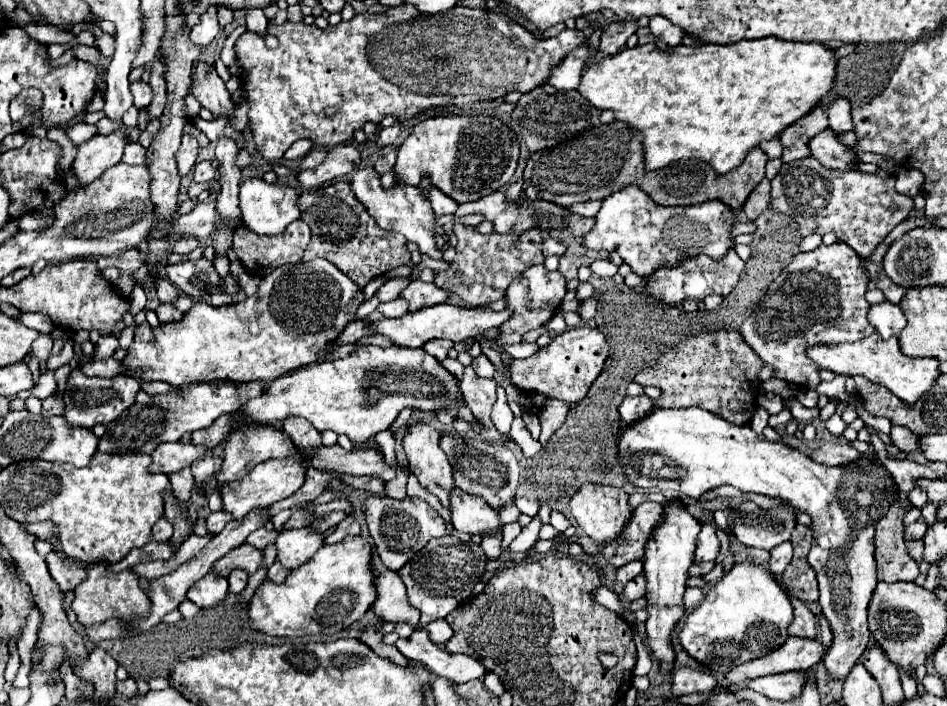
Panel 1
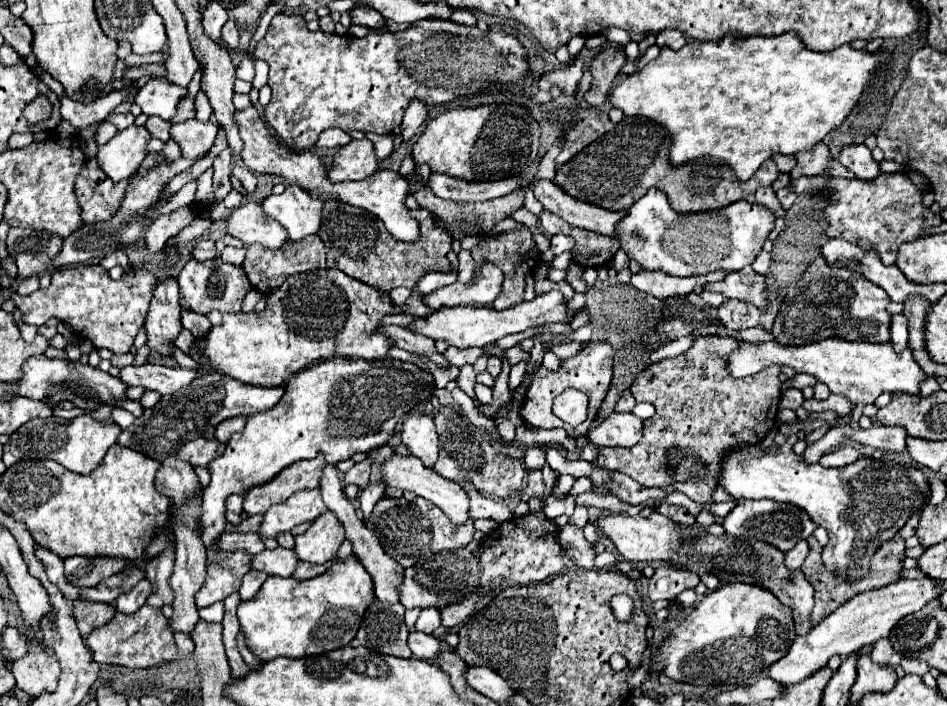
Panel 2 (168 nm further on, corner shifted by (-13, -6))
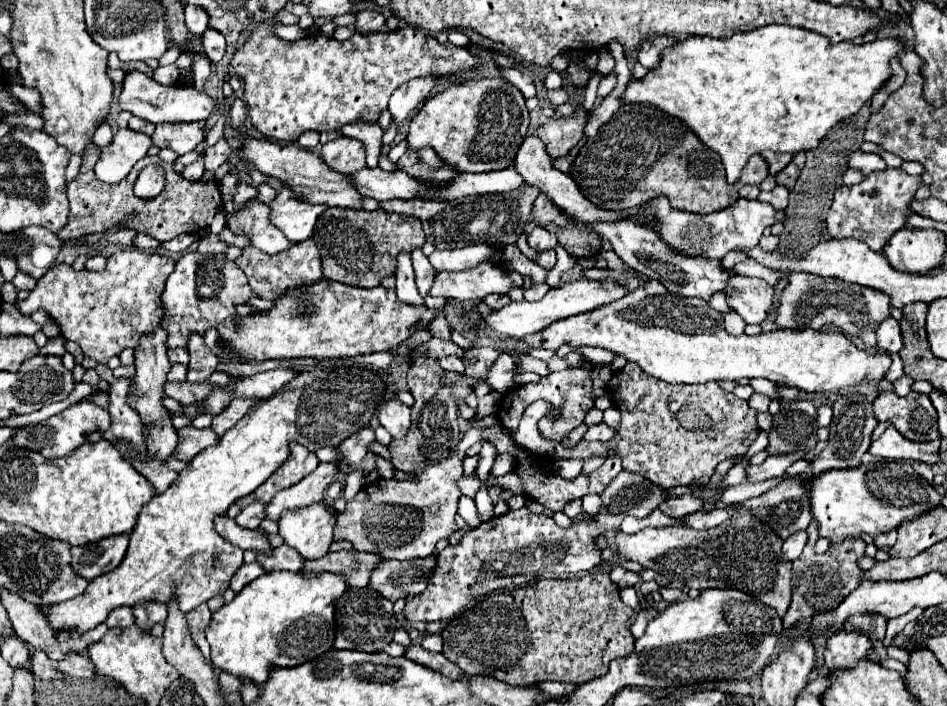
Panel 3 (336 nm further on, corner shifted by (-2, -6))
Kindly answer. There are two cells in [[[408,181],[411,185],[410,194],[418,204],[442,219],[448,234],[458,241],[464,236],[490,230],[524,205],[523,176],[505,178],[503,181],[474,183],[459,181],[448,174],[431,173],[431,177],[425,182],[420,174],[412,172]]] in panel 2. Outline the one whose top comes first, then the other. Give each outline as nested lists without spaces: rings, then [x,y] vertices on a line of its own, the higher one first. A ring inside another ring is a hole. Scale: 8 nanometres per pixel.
[[[412,172],[408,181],[411,185],[410,194],[415,197],[421,207],[429,209],[433,215],[443,220],[445,229],[452,239],[462,240],[464,236],[473,236],[485,230],[490,230],[498,224],[499,221],[510,217],[511,214],[521,208],[524,204],[524,189],[514,190],[506,196],[496,197],[492,200],[483,200],[479,202],[455,202],[454,200],[444,200],[433,194],[428,189],[425,181],[420,174]]]
[[[431,173],[425,182],[435,196],[455,202],[479,202],[506,196],[514,190],[524,189],[523,176],[505,178],[503,181],[466,182],[448,174]]]

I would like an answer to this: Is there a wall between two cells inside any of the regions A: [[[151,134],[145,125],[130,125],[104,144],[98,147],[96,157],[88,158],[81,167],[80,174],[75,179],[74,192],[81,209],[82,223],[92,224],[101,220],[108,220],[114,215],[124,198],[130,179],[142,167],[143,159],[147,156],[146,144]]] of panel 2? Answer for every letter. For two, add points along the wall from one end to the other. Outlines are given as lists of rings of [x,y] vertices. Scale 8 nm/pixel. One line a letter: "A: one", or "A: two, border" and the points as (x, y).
A: two, border (96, 156), (98, 166), (111, 180), (118, 182), (126, 178), (129, 179)

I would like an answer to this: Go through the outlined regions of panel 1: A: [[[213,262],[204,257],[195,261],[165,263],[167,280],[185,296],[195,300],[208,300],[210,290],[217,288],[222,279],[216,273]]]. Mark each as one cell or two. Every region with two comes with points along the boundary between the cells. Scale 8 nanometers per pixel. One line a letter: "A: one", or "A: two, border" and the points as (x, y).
A: one

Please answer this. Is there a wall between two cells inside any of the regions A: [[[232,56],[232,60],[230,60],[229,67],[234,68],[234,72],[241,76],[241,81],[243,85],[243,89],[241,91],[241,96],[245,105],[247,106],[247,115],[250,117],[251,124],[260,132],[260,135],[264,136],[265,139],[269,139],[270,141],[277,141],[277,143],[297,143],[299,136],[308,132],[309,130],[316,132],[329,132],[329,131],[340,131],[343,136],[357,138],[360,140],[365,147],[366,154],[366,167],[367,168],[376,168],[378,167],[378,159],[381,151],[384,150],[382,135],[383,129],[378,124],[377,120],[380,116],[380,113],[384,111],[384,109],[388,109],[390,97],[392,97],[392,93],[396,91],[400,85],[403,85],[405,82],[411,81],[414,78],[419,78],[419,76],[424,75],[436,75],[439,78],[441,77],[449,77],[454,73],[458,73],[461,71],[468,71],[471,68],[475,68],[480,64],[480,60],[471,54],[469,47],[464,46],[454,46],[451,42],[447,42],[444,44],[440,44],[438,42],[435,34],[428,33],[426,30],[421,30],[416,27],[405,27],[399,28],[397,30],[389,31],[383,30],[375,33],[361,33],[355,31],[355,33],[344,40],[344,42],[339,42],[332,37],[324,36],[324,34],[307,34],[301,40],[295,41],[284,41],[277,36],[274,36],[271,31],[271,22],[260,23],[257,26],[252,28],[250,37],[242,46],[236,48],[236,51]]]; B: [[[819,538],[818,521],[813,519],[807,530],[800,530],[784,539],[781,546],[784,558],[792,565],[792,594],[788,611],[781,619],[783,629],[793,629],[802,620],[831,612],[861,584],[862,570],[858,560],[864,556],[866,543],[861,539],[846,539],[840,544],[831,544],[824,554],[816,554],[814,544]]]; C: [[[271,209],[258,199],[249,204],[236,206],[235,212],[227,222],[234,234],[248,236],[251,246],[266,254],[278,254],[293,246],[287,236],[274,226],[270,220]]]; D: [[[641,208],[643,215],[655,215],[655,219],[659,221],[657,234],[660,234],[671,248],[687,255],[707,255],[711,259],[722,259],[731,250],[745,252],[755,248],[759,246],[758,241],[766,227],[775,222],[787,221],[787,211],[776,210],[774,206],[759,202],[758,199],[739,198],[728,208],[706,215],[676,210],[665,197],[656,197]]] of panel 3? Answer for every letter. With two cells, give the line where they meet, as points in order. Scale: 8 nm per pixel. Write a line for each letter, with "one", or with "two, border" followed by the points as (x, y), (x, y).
A: two, border (376, 121), (356, 119), (345, 123), (338, 130)
B: two, border (807, 530), (807, 540), (801, 553), (791, 561)
C: one
D: one

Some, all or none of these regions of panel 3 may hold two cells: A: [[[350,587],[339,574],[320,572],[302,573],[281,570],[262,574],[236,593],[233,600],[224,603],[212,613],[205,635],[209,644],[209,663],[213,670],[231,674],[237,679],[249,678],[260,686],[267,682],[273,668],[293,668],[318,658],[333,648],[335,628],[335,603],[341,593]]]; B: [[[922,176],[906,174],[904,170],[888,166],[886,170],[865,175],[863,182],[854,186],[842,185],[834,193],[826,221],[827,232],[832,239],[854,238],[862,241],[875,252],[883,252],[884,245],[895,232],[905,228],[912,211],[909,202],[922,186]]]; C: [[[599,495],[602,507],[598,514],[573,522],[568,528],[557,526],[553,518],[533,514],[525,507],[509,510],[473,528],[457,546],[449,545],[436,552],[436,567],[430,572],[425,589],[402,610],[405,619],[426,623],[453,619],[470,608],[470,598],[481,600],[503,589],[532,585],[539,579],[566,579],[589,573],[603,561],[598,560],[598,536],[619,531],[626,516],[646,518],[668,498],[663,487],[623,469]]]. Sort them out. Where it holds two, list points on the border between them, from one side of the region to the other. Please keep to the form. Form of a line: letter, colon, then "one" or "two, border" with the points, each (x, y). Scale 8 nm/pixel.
A: one
B: one
C: one

